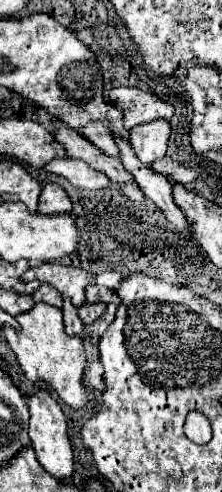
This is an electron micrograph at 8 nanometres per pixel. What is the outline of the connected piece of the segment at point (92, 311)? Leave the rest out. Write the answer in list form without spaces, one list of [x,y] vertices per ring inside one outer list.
[[[85,304],[83,308],[79,308],[79,318],[81,318],[85,324],[91,324],[91,322],[95,322],[97,318],[103,316],[105,308],[107,308],[105,304]]]

